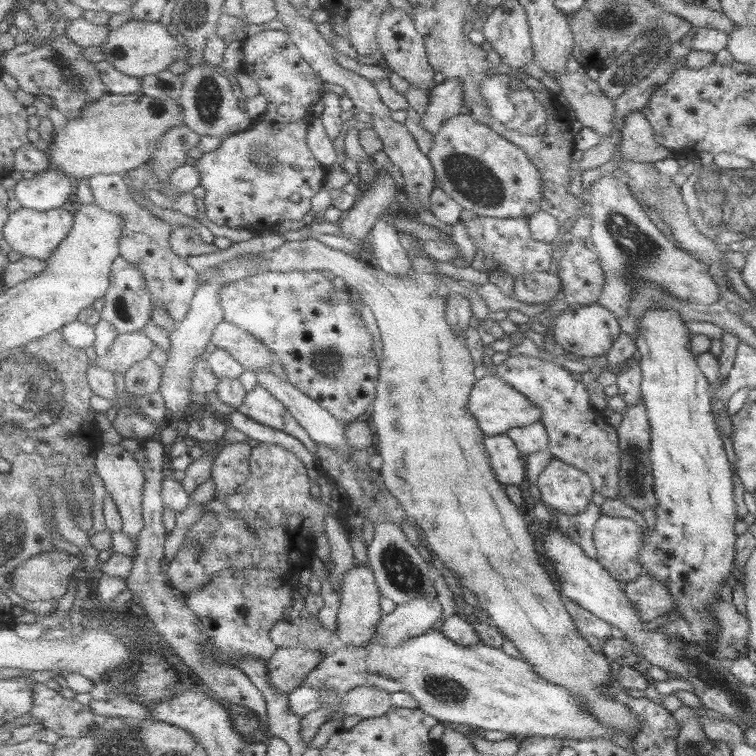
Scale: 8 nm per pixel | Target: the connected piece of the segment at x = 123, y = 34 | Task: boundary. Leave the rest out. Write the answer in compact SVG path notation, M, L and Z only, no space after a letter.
M131 19L120 27L112 29L109 33L109 40L103 44L104 60L110 62L129 76L141 78L154 75L163 71L175 62L175 46L178 38L173 38L165 25L159 21L144 21Z

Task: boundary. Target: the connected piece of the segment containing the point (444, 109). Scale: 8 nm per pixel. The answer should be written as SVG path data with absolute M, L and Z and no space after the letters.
M445 79L436 84L431 90L428 111L425 116L421 116L421 126L435 136L448 118L462 113L464 98L461 79Z

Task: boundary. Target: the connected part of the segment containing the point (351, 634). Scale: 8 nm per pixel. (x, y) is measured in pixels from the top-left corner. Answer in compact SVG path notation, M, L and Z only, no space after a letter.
M356 565L346 572L341 584L341 605L337 614L337 628L335 633L345 645L361 646L368 643L376 635L378 624L381 622L381 591L370 565Z

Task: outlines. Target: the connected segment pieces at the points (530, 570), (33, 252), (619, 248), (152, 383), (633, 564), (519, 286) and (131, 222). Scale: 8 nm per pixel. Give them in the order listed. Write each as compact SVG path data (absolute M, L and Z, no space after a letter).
M315 236L285 241L281 247L271 252L249 254L249 262L260 273L330 271L343 279L348 288L359 292L363 303L376 319L382 342L380 380L377 382L376 400L368 419L376 427L379 455L383 458L379 473L385 486L400 500L407 516L423 536L428 550L436 554L440 562L452 574L457 574L460 582L476 595L481 607L489 614L492 624L520 651L521 658L532 665L532 671L572 692L595 721L621 731L621 736L616 736L611 741L630 750L628 742L639 735L639 724L624 704L600 691L600 686L609 684L609 660L600 652L594 651L578 633L567 608L563 608L564 604L559 600L555 586L549 582L549 576L537 562L537 554L533 552L531 538L525 528L525 516L509 500L505 485L493 470L485 444L487 435L480 427L477 417L468 408L477 383L475 366L467 350L465 337L447 322L445 309L451 292L439 280L441 272L427 254L423 240L417 239L417 243L419 253L413 255L415 272L405 278L391 276L373 263L358 265L349 253L321 243Z
M21 206L10 213L10 219L4 228L4 236L9 245L13 246L13 251L17 251L23 257L47 261L53 256L53 252L57 252L57 248L64 243L67 236L71 234L74 220L74 213L64 208L41 212Z
M608 172L595 179L585 194L585 201L591 208L588 243L605 277L605 284L596 302L613 313L615 319L628 316L627 301L631 299L632 293L629 283L639 279L647 279L649 283L655 283L665 292L687 302L703 305L724 302L717 284L707 273L708 266L668 242L649 221L628 186L619 177L613 177Z
M147 357L136 362L126 373L126 390L139 396L160 392L163 365Z
M602 515L592 528L596 561L617 581L632 581L640 574L637 560L642 529L633 521Z
M529 272L514 280L514 298L526 305L547 304L560 291L561 281L547 272Z
M96 174L87 180L87 184L101 208L117 213L124 220L121 230L121 257L143 272L147 280L148 291L165 303L165 307L169 309L169 314L175 322L185 320L200 285L197 272L171 248L169 242L171 231L173 231L171 223L153 215L133 200L129 186L123 180L123 174Z

